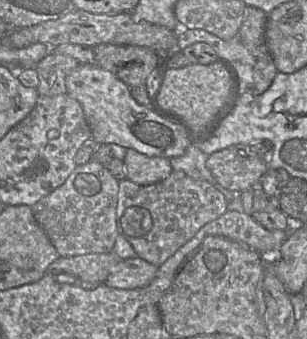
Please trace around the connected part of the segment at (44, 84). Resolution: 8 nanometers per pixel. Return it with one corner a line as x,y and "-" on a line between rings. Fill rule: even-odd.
59,53
47,55
35,67
39,78
38,94
49,97
65,94
66,77
79,65
81,64
69,55

